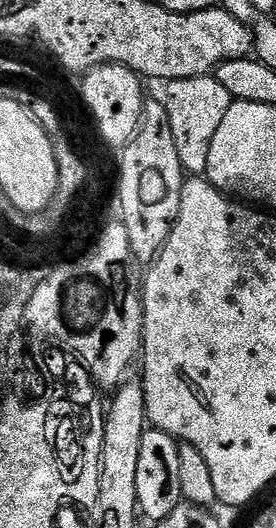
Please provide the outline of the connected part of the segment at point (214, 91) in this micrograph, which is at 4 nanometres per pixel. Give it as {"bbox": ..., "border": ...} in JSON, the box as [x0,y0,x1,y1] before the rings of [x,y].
{"bbox":[164,75,232,174],"border":[[[213,75],[172,80],[165,85],[164,103],[168,110],[168,122],[172,126],[172,138],[176,138],[176,154],[180,154],[183,169],[190,174],[205,173],[208,162],[208,146],[216,138],[216,129],[224,122],[228,106],[232,103],[228,90],[220,86]]]}

